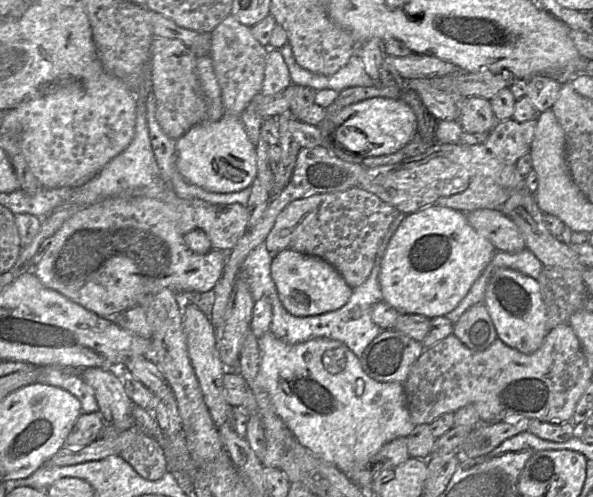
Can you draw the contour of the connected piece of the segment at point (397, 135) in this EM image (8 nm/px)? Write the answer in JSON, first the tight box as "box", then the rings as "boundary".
{"box":[333,98,416,157],"boundary":[[[372,98],[349,105],[333,120],[335,140],[360,157],[377,157],[397,152],[406,146],[416,133],[416,116],[401,99]]]}

